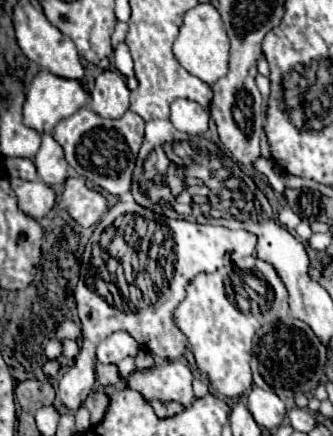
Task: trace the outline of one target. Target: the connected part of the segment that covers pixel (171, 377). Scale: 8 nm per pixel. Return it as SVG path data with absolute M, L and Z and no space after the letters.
M173 360L147 372L133 372L127 386L137 390L149 402L153 398L159 398L163 402L177 400L179 404L189 406L193 402L191 382L193 374L189 366L181 360Z

